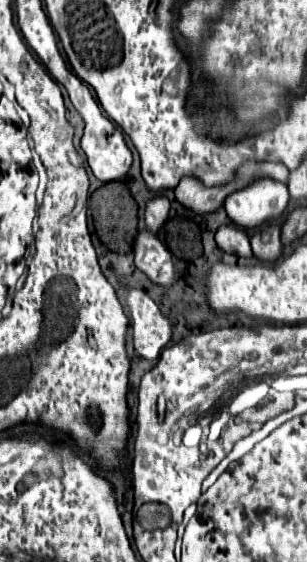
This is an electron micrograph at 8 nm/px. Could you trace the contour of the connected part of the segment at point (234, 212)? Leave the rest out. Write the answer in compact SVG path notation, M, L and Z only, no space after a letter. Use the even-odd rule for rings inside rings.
M261 179L243 191L227 197L225 211L237 227L259 227L281 217L287 209L289 193L279 181Z

